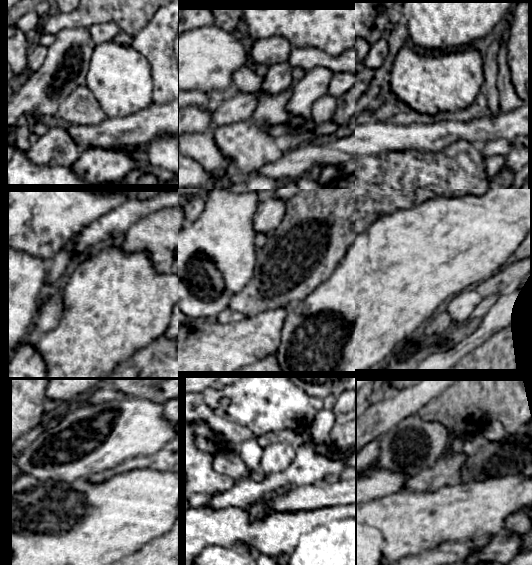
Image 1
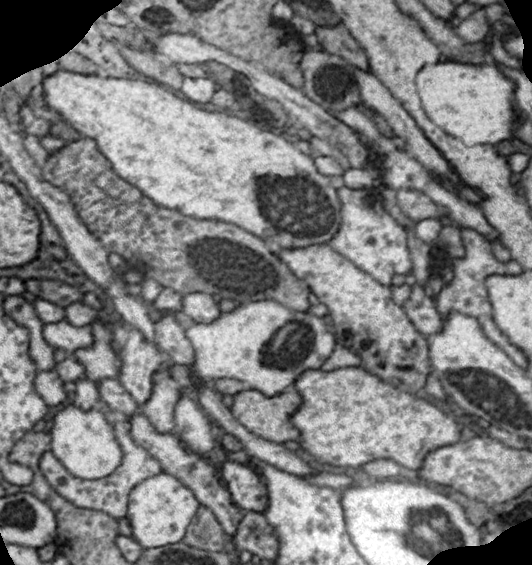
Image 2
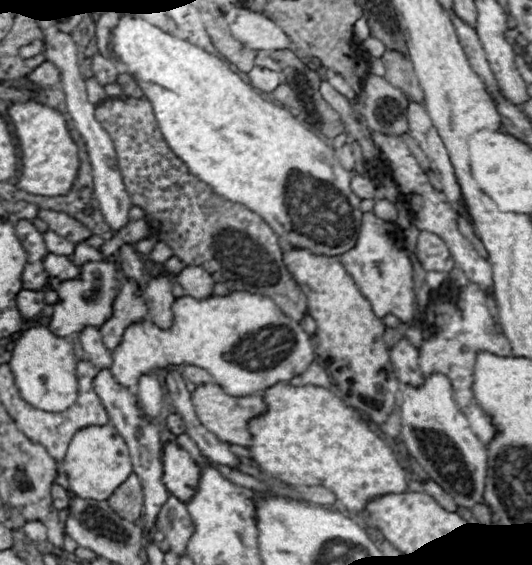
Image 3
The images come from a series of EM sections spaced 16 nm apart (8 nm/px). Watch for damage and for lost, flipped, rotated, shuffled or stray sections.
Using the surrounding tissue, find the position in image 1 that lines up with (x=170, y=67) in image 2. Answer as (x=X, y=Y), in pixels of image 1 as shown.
(x=498, y=290)

